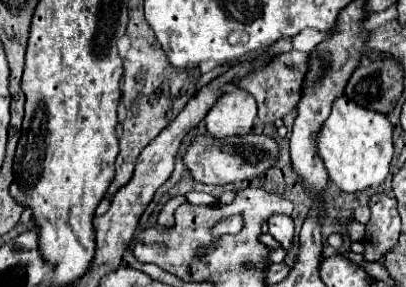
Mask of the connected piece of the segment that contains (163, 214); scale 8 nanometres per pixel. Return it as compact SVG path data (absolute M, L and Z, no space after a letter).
M183 195L168 200L159 212L157 223L166 227L173 226L175 210L184 203L187 203L187 199Z

